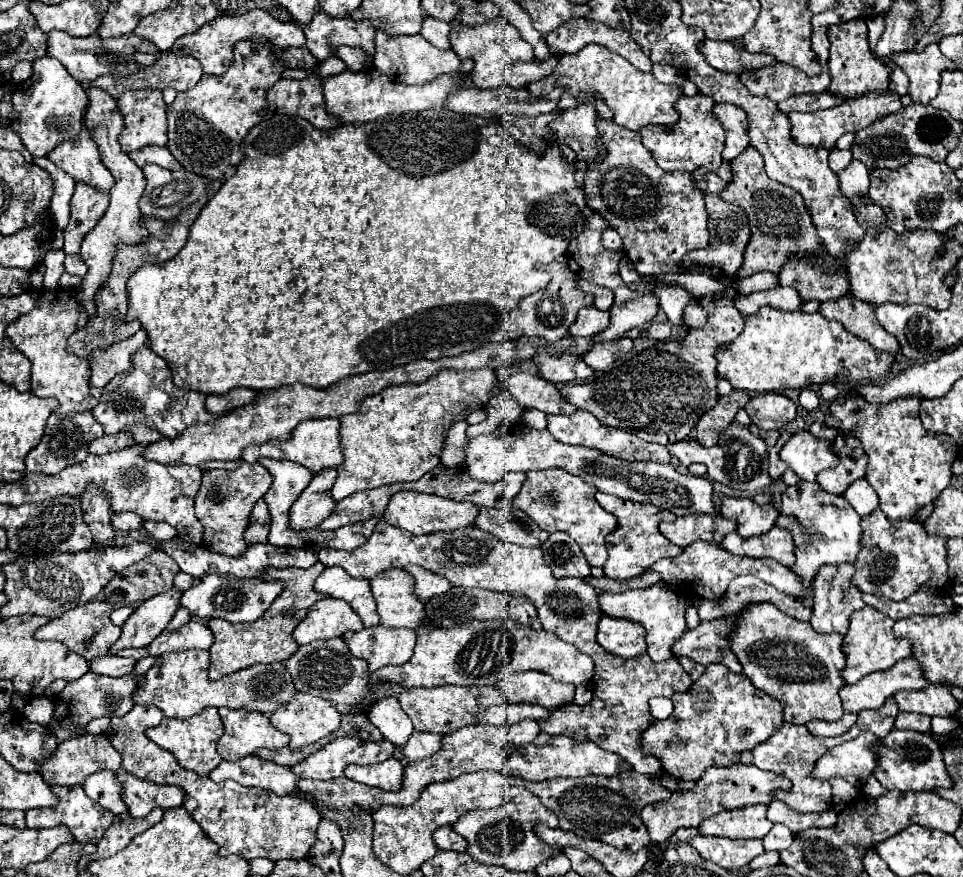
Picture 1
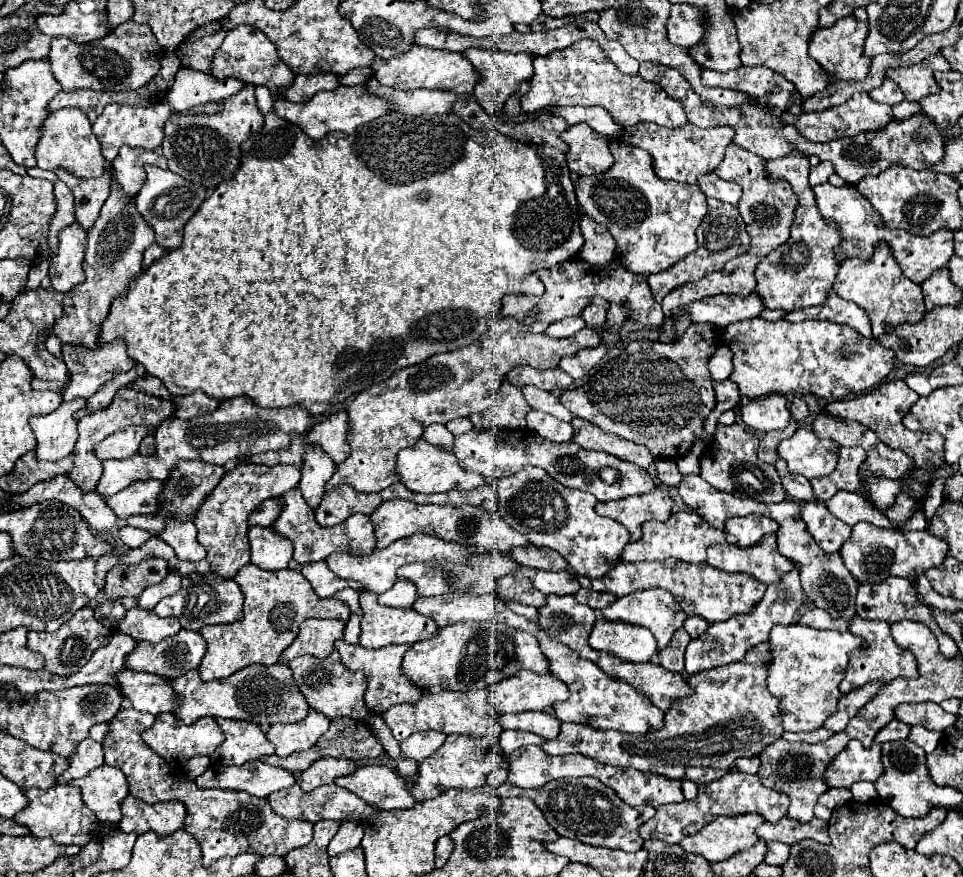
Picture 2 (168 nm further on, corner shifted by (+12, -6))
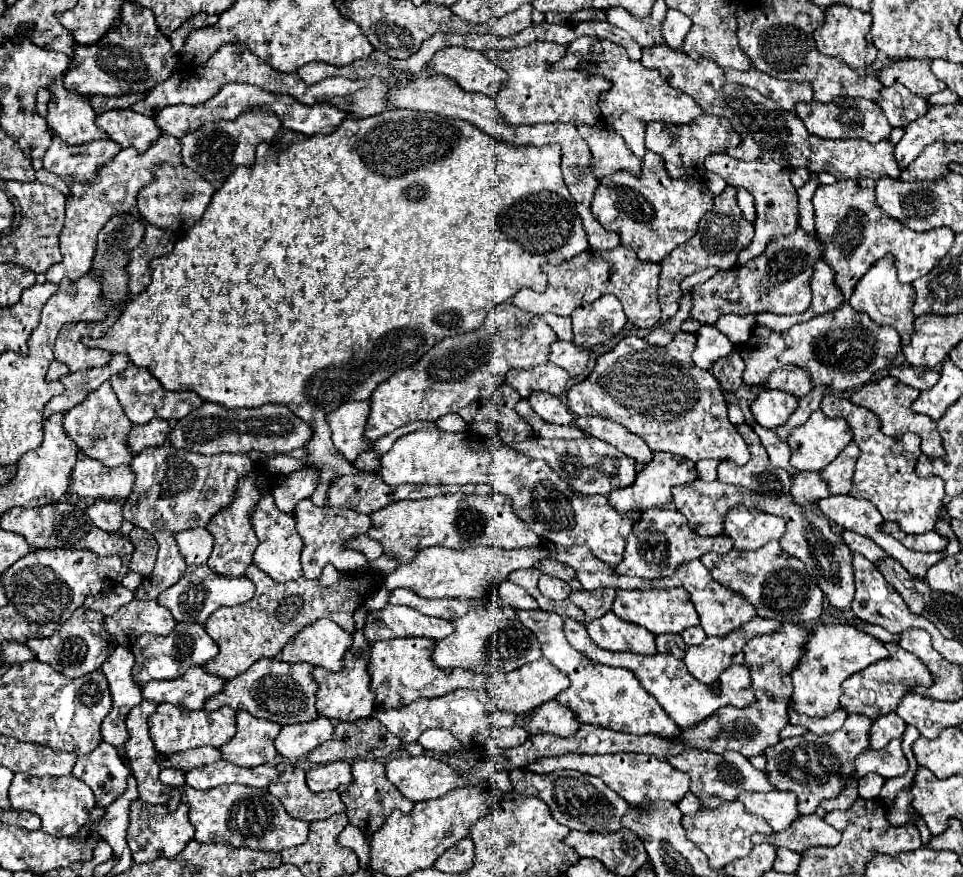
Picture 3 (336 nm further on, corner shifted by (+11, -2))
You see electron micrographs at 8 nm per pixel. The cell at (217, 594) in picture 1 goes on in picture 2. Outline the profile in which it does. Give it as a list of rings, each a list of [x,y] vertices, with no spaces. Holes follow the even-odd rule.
[[[186,574],[182,578],[180,592],[166,596],[158,606],[154,606],[158,616],[174,616],[186,630],[200,630],[208,624],[230,624],[242,616],[242,590],[234,580],[220,578],[216,574]]]

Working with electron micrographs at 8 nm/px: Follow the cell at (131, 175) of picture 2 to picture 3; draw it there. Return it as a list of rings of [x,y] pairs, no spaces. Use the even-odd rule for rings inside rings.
[[[163,134],[159,140],[155,140],[147,152],[137,152],[133,148],[121,150],[107,166],[99,170],[97,180],[91,186],[85,184],[73,184],[71,196],[67,200],[67,218],[65,226],[59,234],[59,244],[63,252],[63,260],[59,264],[53,264],[47,270],[47,282],[59,284],[63,278],[77,282],[81,276],[85,276],[91,270],[91,260],[97,246],[97,234],[101,226],[119,212],[131,210],[137,206],[137,194],[143,186],[153,182],[153,166],[165,162],[171,166],[181,164],[181,146],[177,138]]]

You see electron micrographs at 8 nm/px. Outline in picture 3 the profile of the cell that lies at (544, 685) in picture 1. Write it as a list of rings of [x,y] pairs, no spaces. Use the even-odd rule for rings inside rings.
[[[539,658],[537,662],[529,662],[507,674],[503,671],[492,672],[487,682],[487,694],[491,696],[497,710],[509,712],[509,714],[521,714],[521,712],[529,712],[531,708],[543,702],[553,700],[567,686],[569,686],[569,678],[563,672],[559,672],[555,666],[551,666],[545,658]],[[496,672],[497,674],[494,674]]]

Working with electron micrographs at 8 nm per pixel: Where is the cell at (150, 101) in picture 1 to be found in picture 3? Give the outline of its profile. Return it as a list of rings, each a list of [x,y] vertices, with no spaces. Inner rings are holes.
[[[107,110],[97,116],[97,128],[105,130],[113,142],[117,142],[121,148],[133,146],[139,152],[145,152],[151,142],[155,142],[161,136],[161,130],[157,130],[157,122],[149,116],[137,114],[133,110]]]

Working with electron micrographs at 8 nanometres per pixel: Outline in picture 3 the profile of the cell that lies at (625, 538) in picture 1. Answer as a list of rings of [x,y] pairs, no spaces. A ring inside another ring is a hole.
[[[655,452],[653,460],[637,474],[637,480],[633,482],[633,486],[621,488],[621,490],[613,490],[609,504],[619,512],[619,514],[643,514],[649,508],[663,508],[671,502],[671,488],[693,482],[697,478],[697,470],[695,470],[695,462],[681,458],[677,454],[669,454],[669,452]]]

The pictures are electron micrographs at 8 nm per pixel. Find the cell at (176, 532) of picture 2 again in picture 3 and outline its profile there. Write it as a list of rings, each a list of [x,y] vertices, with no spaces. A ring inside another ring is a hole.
[[[193,528],[193,530],[183,530],[175,534],[177,546],[181,554],[185,556],[187,564],[205,564],[211,548],[213,548],[213,536],[205,528]]]

